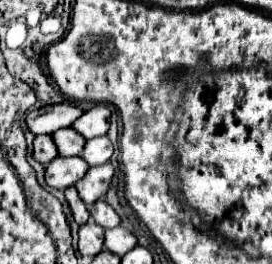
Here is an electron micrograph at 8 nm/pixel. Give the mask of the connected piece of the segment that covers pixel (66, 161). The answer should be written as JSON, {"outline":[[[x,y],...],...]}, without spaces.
{"outline":[[[56,157],[46,167],[46,183],[56,189],[72,187],[88,171],[88,163],[82,157]]]}

